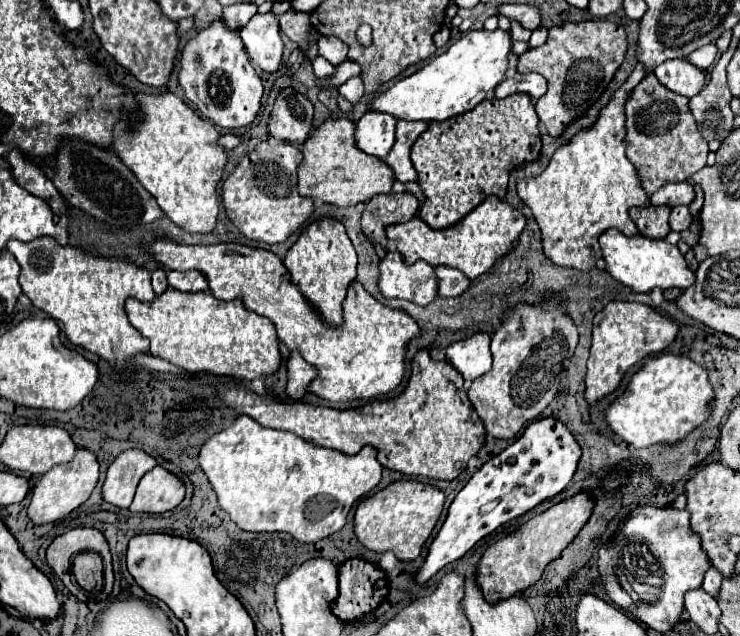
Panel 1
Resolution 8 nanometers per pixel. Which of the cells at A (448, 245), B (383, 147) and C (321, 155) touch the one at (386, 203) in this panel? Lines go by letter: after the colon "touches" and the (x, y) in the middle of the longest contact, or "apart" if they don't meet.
A: touches (395, 223)
B: apart
C: touches (378, 194)

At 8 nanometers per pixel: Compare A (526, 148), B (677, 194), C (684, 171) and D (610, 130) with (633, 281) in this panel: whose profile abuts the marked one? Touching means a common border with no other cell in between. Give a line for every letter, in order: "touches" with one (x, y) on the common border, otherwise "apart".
A: apart
B: apart
C: apart
D: touches (605, 231)

